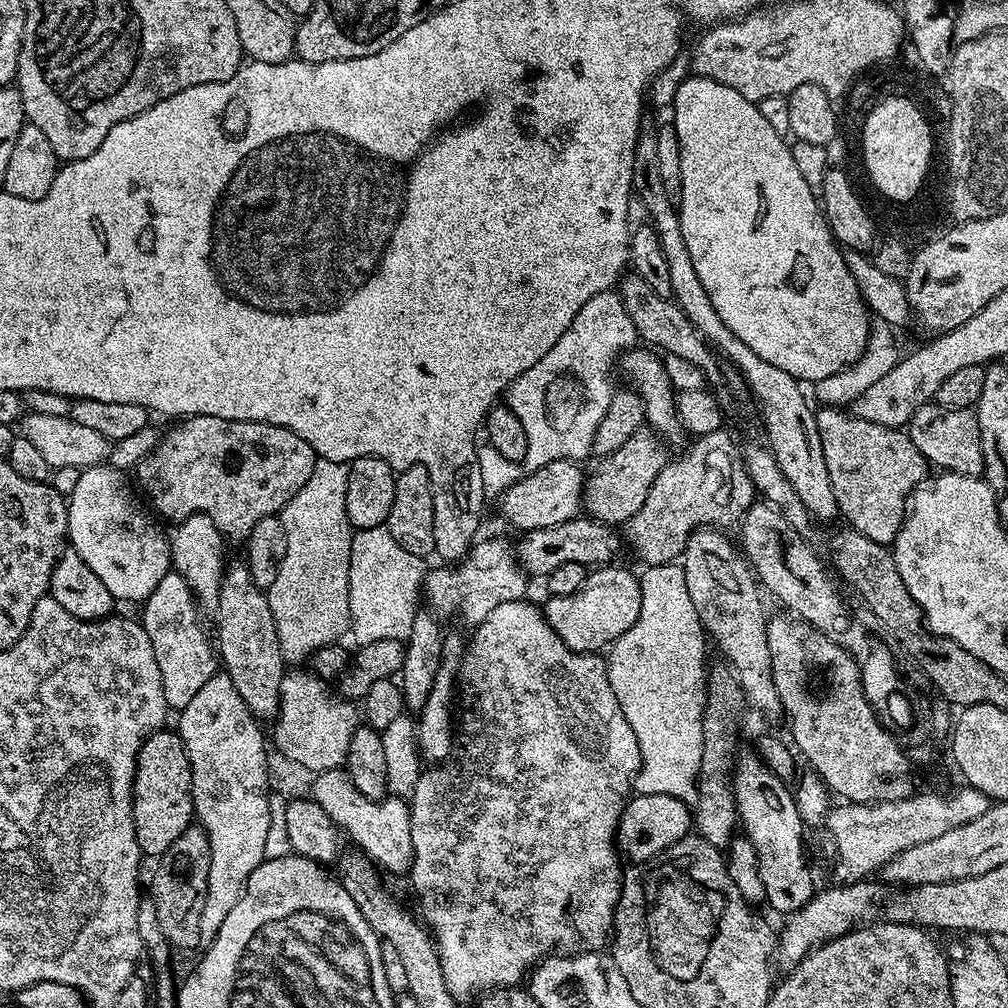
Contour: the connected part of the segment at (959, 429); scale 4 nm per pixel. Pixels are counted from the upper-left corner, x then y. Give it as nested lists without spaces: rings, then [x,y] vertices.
[[[935,402],[924,404],[912,415],[906,431],[929,465],[936,467],[937,464],[937,469],[945,472],[983,477],[982,442],[978,438],[978,418],[973,409],[950,410]]]

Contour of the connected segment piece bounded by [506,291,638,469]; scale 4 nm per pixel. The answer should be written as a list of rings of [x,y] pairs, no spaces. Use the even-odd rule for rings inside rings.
[[[615,291],[594,294],[582,310],[570,322],[566,334],[554,342],[554,346],[530,370],[526,370],[506,390],[506,403],[518,414],[522,430],[528,438],[528,460],[533,469],[542,468],[551,460],[583,461],[584,455],[592,452],[592,443],[596,437],[606,410],[612,405],[612,372],[614,361],[621,354],[637,347],[636,328],[623,299]]]

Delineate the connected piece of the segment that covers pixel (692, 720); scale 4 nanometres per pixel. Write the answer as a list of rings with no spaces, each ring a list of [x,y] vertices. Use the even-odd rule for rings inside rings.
[[[680,562],[670,564],[649,564],[639,573],[640,589],[642,590],[642,610],[638,610],[638,622],[634,622],[634,626],[630,626],[630,630],[626,630],[626,634],[622,634],[617,640],[607,649],[606,663],[608,665],[608,681],[614,690],[614,698],[618,698],[618,706],[622,706],[622,714],[626,714],[626,722],[630,722],[630,730],[634,730],[634,738],[638,738],[638,750],[640,751],[640,769],[636,772],[634,788],[641,796],[646,794],[666,794],[670,798],[678,798],[683,800],[685,804],[692,806],[696,801],[696,789],[699,782],[699,767],[702,766],[702,746],[703,746],[703,714],[704,707],[707,704],[707,684],[708,678],[706,675],[706,665],[704,666],[704,640],[706,644],[706,633],[702,622],[698,618],[698,610],[694,610],[694,601],[690,598],[690,590],[686,590],[686,574],[684,573],[684,565]]]

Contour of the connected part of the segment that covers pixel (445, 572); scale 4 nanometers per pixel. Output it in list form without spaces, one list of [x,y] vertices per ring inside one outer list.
[[[502,538],[481,539],[473,545],[467,557],[453,566],[440,566],[430,571],[422,580],[422,594],[429,602],[431,611],[439,617],[450,616],[456,612],[470,623],[480,624],[491,610],[504,602],[523,599],[526,592],[527,573],[520,566],[513,545]]]

